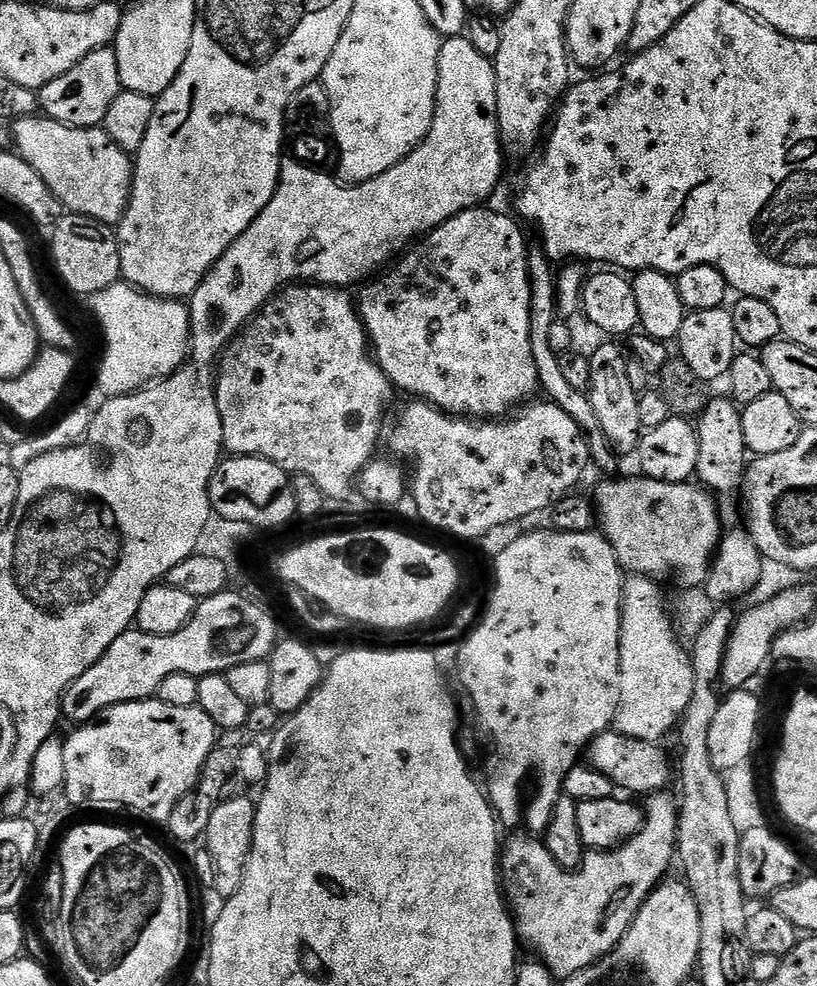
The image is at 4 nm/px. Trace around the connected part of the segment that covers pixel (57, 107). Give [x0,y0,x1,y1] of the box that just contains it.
[38,47,122,128]

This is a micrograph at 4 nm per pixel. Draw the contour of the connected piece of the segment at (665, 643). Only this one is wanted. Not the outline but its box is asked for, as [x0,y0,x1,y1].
[619,575,694,743]

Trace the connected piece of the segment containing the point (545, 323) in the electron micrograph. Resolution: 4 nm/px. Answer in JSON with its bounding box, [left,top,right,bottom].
[528,246,617,474]

